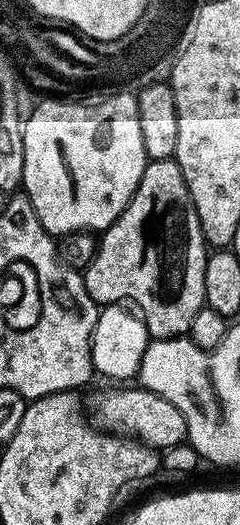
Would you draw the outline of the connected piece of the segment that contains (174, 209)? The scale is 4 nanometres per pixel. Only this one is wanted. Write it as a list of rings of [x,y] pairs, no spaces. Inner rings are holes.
[[[175,158],[153,159],[146,165],[146,169],[142,173],[142,181],[138,181],[138,189],[134,193],[134,197],[126,205],[124,212],[99,236],[98,242],[95,244],[93,257],[89,260],[87,266],[83,268],[82,274],[88,295],[96,304],[123,304],[126,301],[124,299],[129,299],[133,304],[128,303],[135,308],[138,315],[143,319],[149,336],[152,339],[179,339],[188,335],[190,325],[194,321],[194,313],[198,313],[198,309],[205,306],[204,274],[206,273],[206,261],[208,260],[209,254],[210,251],[204,242],[204,234],[198,221],[198,213],[194,209],[192,198],[186,189],[186,177],[182,177],[182,169],[177,165]]]

